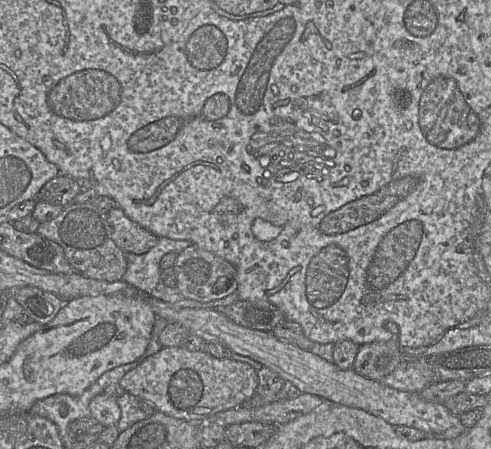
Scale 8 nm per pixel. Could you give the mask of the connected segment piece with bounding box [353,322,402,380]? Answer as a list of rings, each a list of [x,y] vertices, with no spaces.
[[[386,322],[385,328],[393,333],[389,341],[376,341],[359,346],[353,369],[366,378],[382,380],[402,361],[398,346],[399,327],[394,322]]]

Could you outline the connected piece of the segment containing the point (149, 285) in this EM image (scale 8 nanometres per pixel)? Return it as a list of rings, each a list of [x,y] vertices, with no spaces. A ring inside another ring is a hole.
[[[158,237],[156,244],[146,253],[143,254],[133,254],[126,253],[127,258],[127,269],[122,277],[126,283],[132,286],[139,294],[143,296],[152,296],[164,302],[174,304],[182,308],[194,308],[194,309],[221,309],[228,306],[238,300],[238,293],[235,291],[224,298],[213,300],[210,302],[199,302],[195,300],[190,300],[183,297],[178,289],[175,287],[166,286],[160,276],[159,263],[161,258],[169,252],[181,253],[187,247],[191,246],[191,242],[187,240],[175,240],[167,237]]]

